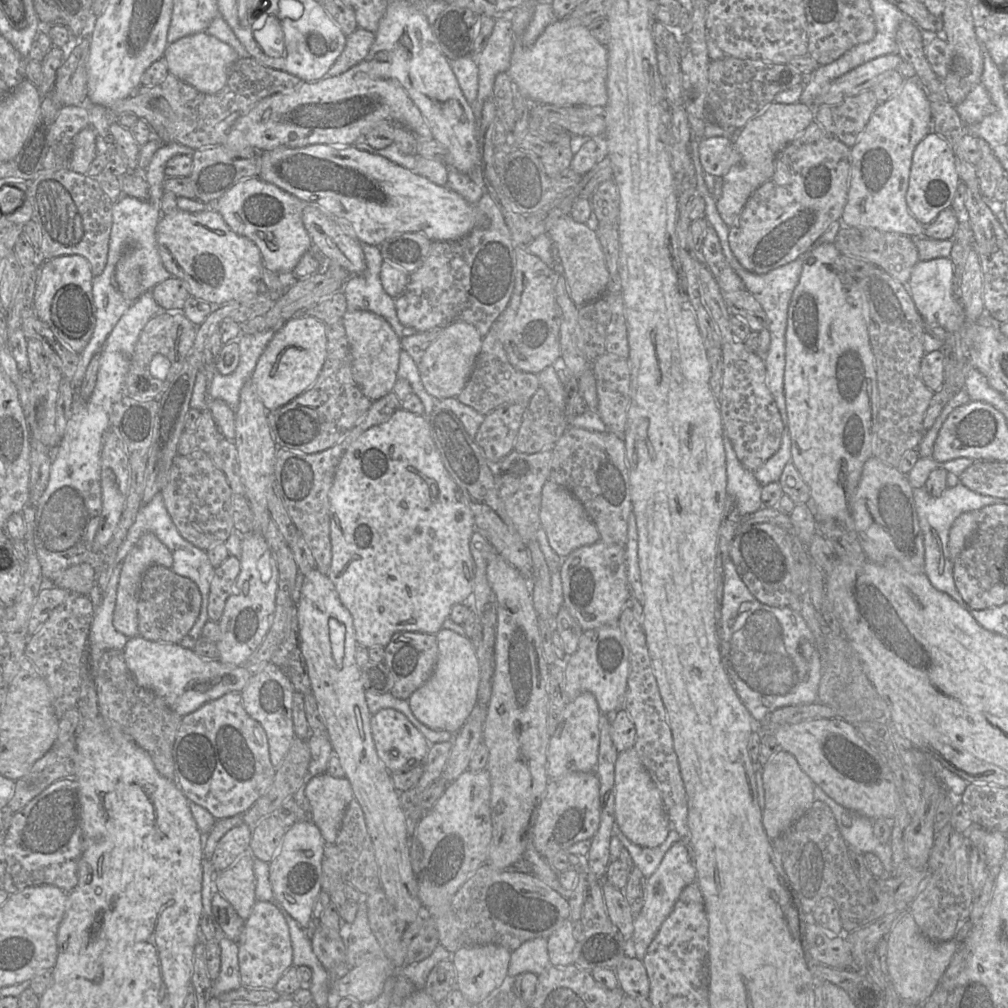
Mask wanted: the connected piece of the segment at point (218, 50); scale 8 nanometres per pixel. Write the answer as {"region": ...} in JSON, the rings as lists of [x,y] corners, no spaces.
{"region":[[[200,32],[168,44],[163,58],[167,62],[169,74],[186,82],[199,92],[215,94],[226,85],[231,68],[239,56],[228,44],[207,32]]]}

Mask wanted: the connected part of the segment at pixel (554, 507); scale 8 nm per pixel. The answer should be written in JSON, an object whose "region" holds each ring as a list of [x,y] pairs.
{"region":[[[548,479],[542,488],[540,524],[545,530],[549,545],[561,558],[582,546],[592,545],[600,540],[600,535],[582,503],[566,488]]]}

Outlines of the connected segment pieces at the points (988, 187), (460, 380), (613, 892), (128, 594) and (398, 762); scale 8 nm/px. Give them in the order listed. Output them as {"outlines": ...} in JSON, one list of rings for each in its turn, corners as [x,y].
{"outlines":[[[[978,138],[978,146],[981,151],[981,158],[976,165],[978,187],[982,197],[991,201],[994,199],[998,182],[1005,176],[1005,171],[984,139]]],[[[454,322],[443,327],[440,335],[425,351],[418,370],[427,393],[434,399],[457,397],[463,390],[481,350],[482,337],[467,322]]],[[[604,879],[602,891],[605,907],[611,922],[618,928],[623,938],[627,941],[633,934],[633,915],[624,897],[623,890],[617,889]]],[[[144,533],[124,559],[117,585],[116,603],[113,612],[114,628],[127,638],[139,636],[137,603],[140,582],[144,572],[152,565],[172,568],[173,557],[169,549],[153,534]]],[[[381,709],[371,716],[370,726],[377,755],[390,773],[407,772],[423,763],[431,744],[402,712]]]]}

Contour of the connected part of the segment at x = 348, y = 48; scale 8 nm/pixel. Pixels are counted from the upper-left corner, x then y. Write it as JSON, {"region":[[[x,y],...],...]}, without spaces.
{"region":[[[358,27],[347,35],[346,45],[340,56],[321,79],[338,76],[363,61],[375,40],[375,33]]]}

